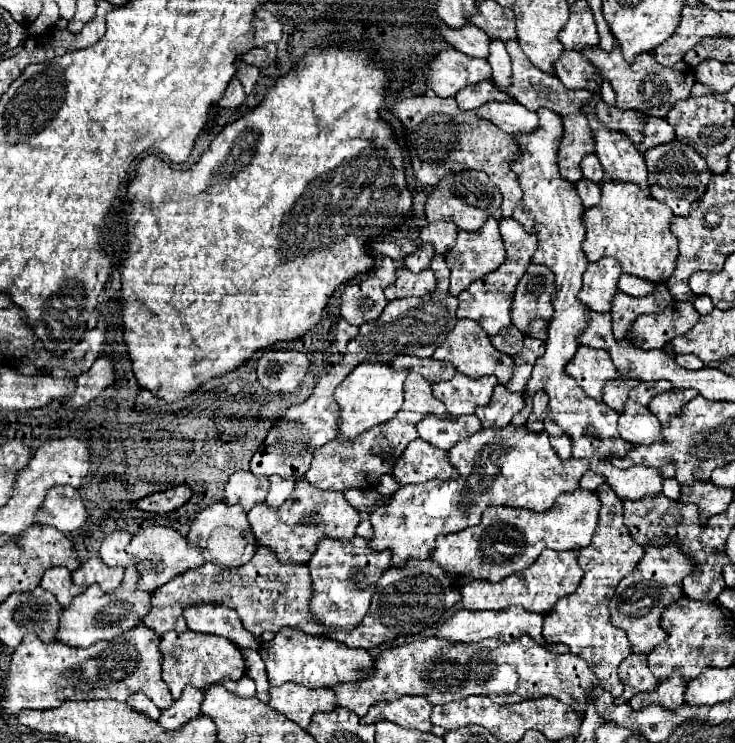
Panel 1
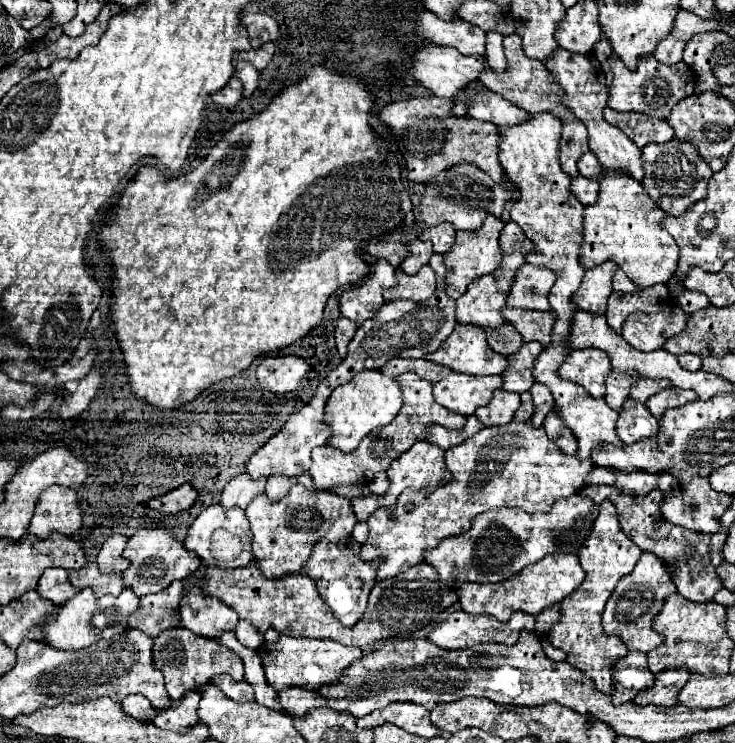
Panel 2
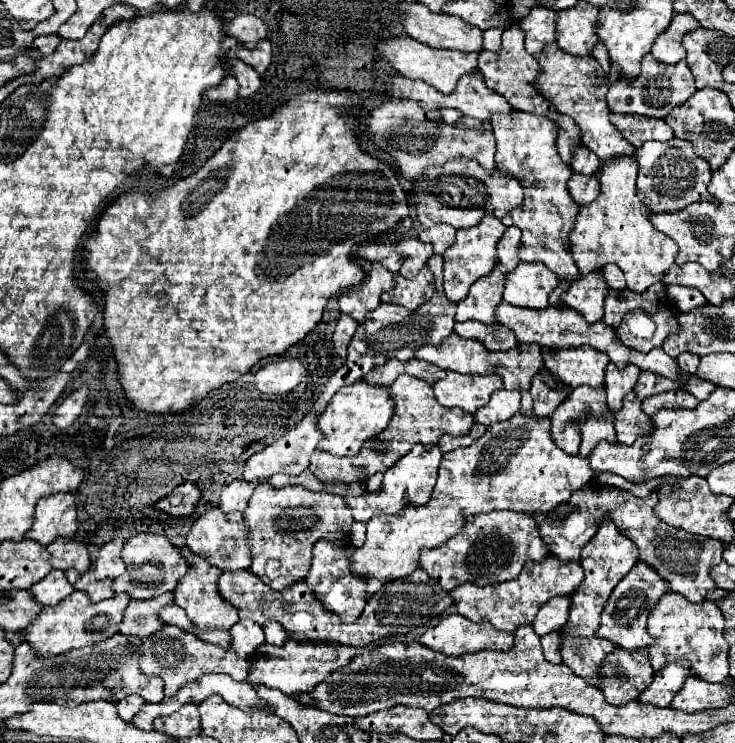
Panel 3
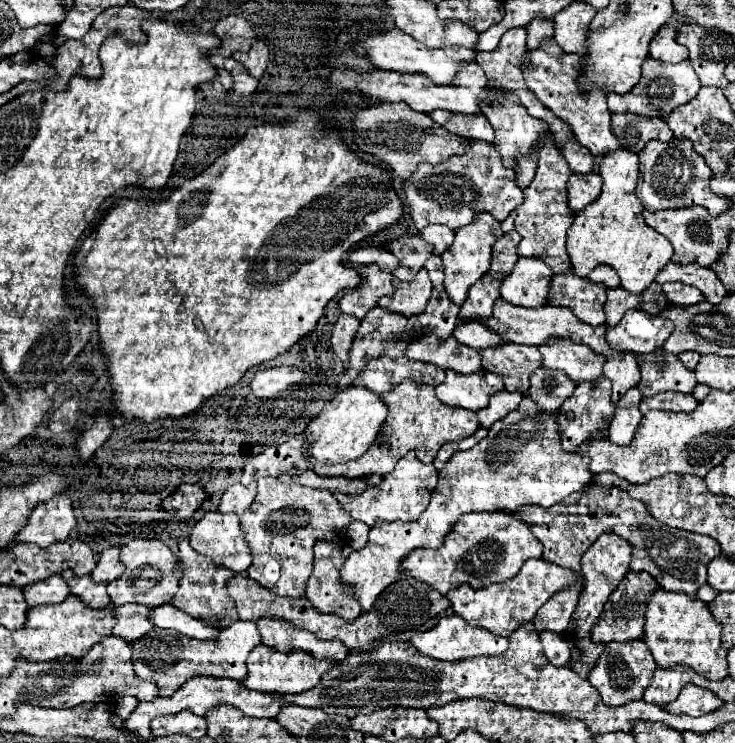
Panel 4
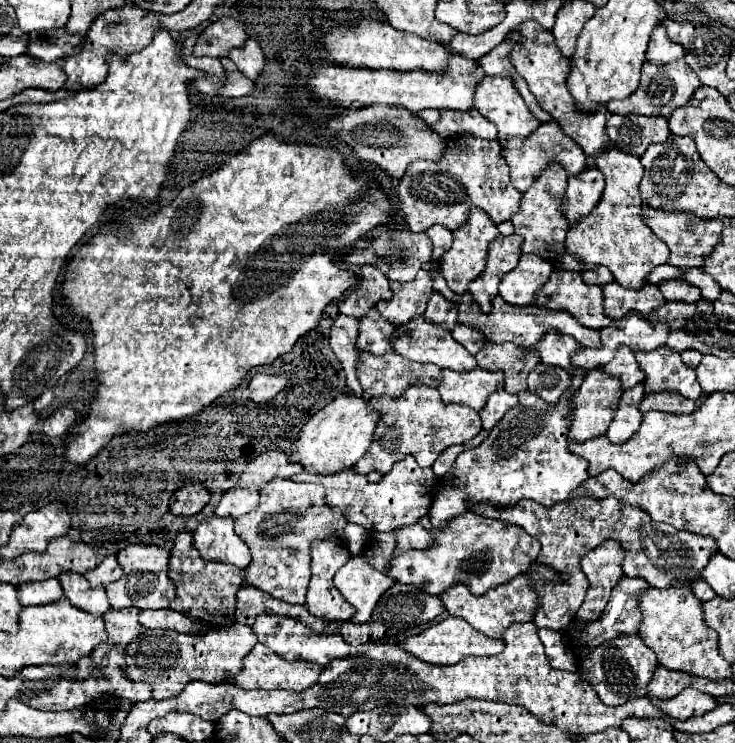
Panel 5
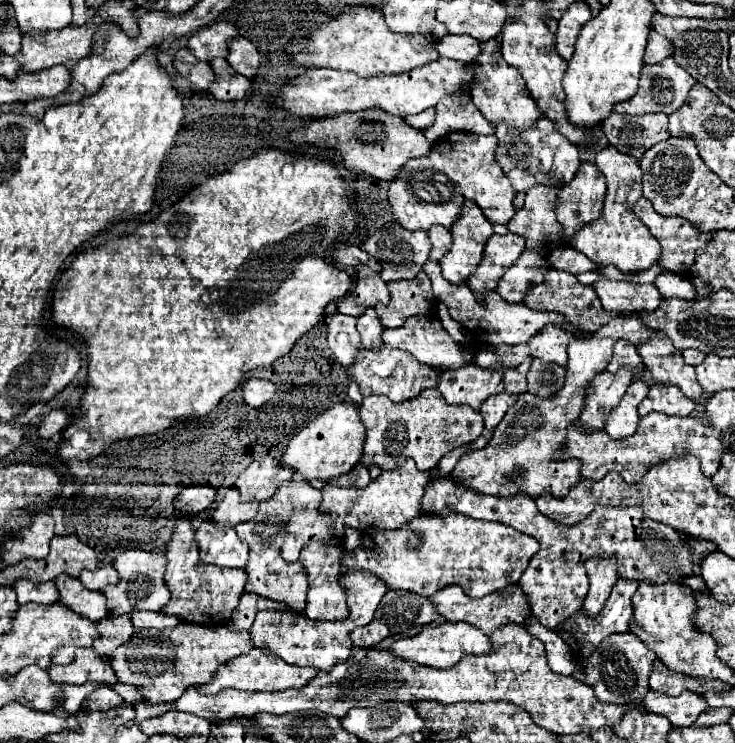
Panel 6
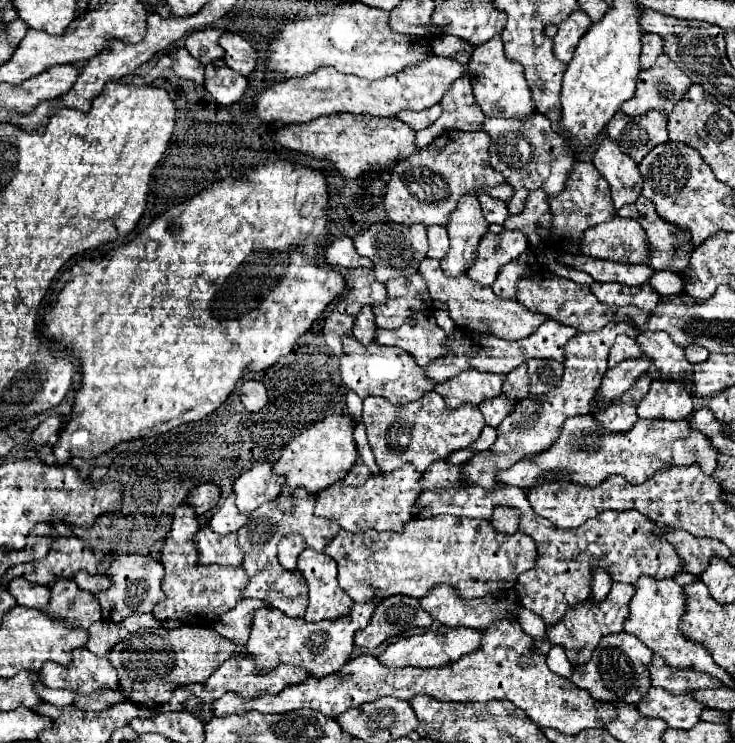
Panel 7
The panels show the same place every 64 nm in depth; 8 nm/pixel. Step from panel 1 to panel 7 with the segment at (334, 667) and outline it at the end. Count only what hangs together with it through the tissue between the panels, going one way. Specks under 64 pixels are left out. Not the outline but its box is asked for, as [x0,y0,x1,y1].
[158,656,308,722]

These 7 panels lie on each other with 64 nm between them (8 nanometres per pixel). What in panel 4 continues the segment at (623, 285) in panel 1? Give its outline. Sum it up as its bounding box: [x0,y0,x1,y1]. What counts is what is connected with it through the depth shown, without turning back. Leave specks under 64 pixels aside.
[588,266,620,288]

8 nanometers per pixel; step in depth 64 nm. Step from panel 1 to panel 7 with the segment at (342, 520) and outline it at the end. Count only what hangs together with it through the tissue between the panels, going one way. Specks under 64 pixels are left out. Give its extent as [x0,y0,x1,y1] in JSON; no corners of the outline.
[236,490,340,616]

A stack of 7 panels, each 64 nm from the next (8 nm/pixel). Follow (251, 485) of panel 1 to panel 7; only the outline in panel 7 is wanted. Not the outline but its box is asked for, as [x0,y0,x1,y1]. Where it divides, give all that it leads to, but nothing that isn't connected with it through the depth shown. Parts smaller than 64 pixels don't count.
[208,494,248,536]

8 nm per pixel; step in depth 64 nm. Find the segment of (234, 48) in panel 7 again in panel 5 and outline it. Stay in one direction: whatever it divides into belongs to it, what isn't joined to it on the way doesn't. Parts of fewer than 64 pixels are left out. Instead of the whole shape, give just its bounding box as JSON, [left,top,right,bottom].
[228,40,264,80]

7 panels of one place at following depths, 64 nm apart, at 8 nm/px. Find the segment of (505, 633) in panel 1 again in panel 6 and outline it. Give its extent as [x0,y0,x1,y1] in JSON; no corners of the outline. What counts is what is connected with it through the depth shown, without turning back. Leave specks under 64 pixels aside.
[388,622,490,668]

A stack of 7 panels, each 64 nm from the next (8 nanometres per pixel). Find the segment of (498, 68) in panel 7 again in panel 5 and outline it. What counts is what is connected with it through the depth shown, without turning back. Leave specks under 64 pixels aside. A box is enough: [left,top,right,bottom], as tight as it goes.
[474,76,542,144]

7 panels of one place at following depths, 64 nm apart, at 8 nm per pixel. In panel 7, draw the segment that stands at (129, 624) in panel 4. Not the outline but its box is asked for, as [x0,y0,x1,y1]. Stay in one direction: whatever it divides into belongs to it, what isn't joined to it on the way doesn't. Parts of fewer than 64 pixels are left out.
[86,620,128,656]

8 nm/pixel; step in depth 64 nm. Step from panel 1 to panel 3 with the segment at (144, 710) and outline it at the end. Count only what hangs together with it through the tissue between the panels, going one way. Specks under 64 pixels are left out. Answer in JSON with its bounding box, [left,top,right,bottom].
[116,696,144,722]

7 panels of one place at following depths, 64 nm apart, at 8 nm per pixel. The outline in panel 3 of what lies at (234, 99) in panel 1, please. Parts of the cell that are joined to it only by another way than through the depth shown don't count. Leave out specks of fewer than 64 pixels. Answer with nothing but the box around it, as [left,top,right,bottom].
[204,74,238,102]

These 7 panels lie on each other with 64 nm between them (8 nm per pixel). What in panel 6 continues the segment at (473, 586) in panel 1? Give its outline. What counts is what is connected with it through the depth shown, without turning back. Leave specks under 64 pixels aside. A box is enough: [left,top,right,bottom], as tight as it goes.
[430,586,530,634]

